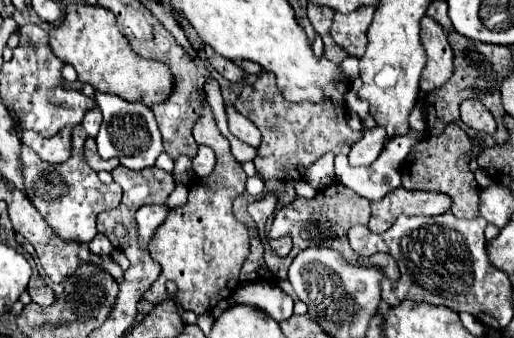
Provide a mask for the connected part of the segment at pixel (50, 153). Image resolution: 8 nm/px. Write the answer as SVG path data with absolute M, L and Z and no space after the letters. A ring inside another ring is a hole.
M71 127L61 129L55 137L49 139L39 137L33 131L23 131L21 141L47 163L63 163L71 157Z

